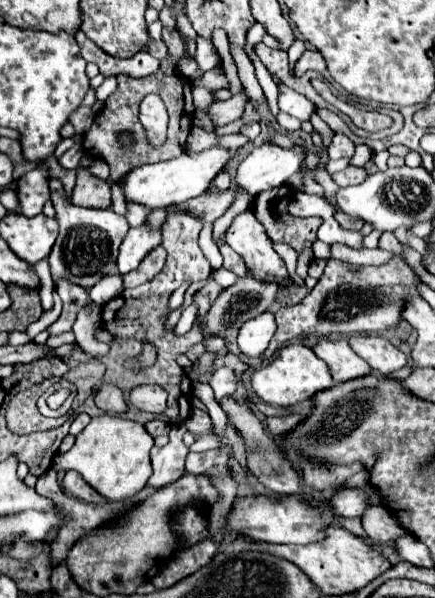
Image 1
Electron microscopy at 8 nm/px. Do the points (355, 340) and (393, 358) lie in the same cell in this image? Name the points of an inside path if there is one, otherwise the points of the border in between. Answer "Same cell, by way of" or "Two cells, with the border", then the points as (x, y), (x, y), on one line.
Same cell, by way of (387, 364)

